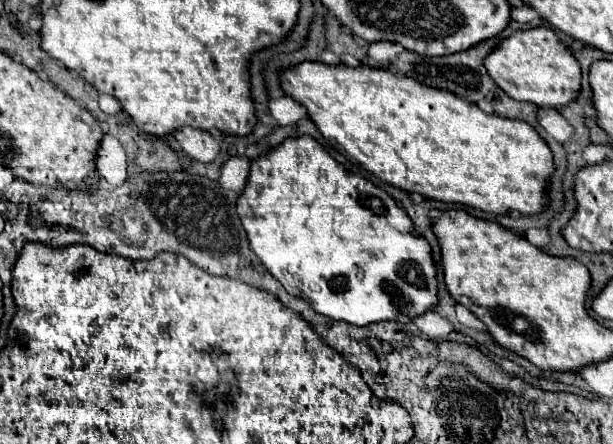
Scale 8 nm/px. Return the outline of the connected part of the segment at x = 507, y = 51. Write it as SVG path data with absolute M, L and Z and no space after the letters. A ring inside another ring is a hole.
M550 27L518 31L504 39L500 47L484 61L492 79L516 101L528 101L538 107L560 109L574 101L582 87L582 71L574 53L560 41Z

